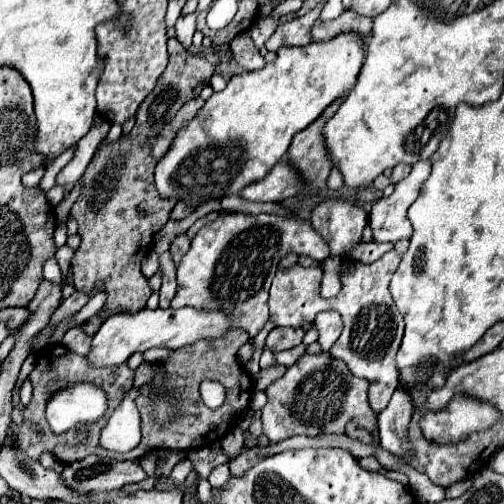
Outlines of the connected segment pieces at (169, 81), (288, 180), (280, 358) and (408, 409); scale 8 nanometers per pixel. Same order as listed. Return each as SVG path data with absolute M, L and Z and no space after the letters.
M169 39L169 65L157 81L155 91L139 105L135 127L115 143L105 141L83 173L81 195L71 207L71 217L75 217L81 237L71 271L73 285L87 295L103 285L101 291L111 301L103 305L101 313L115 315L115 309L119 313L141 311L153 293L147 277L141 273L141 261L149 255L155 233L169 221L169 213L177 201L167 201L155 193L153 169L157 159L151 155L151 141L159 137L163 125L177 115L183 103L199 97L211 75L213 65L205 57L191 55L177 39Z
M283 161L283 163L277 163L271 169L271 173L267 173L267 177L263 177L263 181L255 181L255 183L247 185L247 189L243 189L243 193L239 193L239 197L245 201L279 203L287 197L297 195L301 189L303 189L303 181L295 173L295 169L287 161Z
M299 345L299 347L295 347L295 349L289 349L289 351L281 351L281 353L275 353L275 359L277 359L277 363L279 365L285 365L285 367L289 367L289 365L293 365L303 353L305 353L305 345Z
M401 385L395 389L387 409L379 413L379 435L381 447L393 455L407 455L411 445L407 441L407 425L413 415L413 401L407 389Z

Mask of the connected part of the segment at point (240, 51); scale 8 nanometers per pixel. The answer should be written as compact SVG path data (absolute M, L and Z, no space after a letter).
M241 33L239 37L235 37L229 47L231 47L231 51L233 51L235 61L237 61L245 71L255 71L255 69L261 69L261 67L265 65L265 59L263 59L263 55L259 53L259 49L255 47L255 43L251 41L251 35L249 35L249 33Z

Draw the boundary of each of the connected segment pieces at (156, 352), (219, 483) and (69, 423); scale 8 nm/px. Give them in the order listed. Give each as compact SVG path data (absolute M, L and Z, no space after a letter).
M155 347L155 349L149 349L147 353L143 353L143 361L147 363L147 361L155 361L155 363L161 363L161 361L165 361L167 357L169 357L169 349L161 349L161 347Z
M217 465L211 473L209 473L209 483L211 487L225 487L227 481L229 481L231 473L229 473L229 467L227 465Z
M77 383L71 389L59 391L47 403L47 421L55 433L65 433L73 427L95 423L107 409L107 397L101 387Z

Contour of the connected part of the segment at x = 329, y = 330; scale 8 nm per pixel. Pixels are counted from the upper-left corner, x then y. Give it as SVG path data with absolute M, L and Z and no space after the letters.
M323 311L315 317L315 327L319 331L319 345L323 347L323 351L329 351L331 345L339 339L339 335L343 331L343 321L341 321L339 313Z

